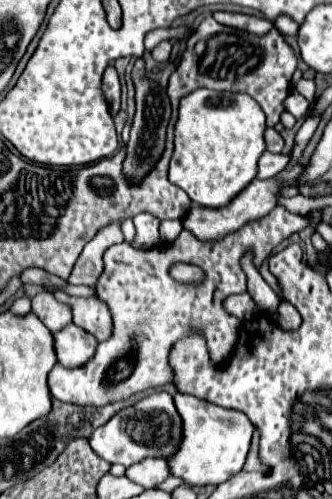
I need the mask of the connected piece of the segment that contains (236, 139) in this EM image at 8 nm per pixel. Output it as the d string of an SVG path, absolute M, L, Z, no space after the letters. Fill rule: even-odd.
M197 88L179 102L169 182L183 188L199 206L227 206L257 174L257 160L265 150L263 132L265 114L251 96Z

